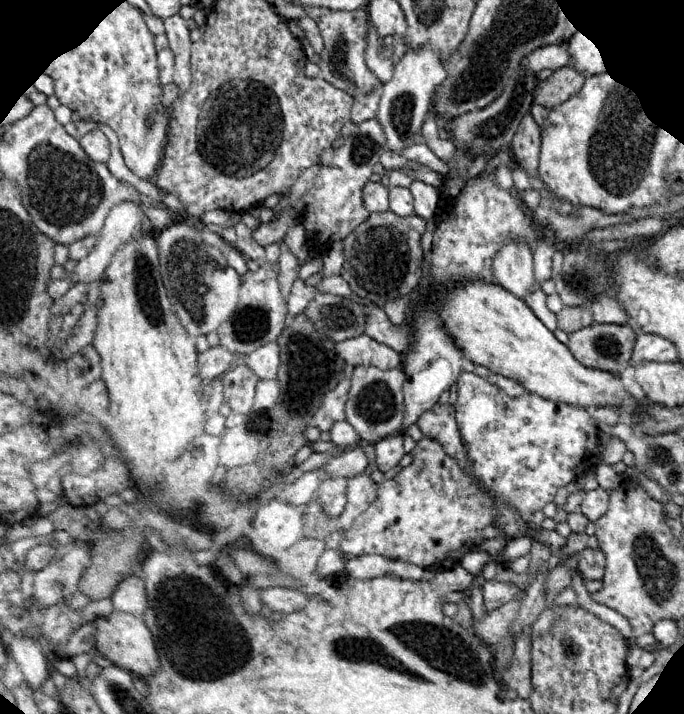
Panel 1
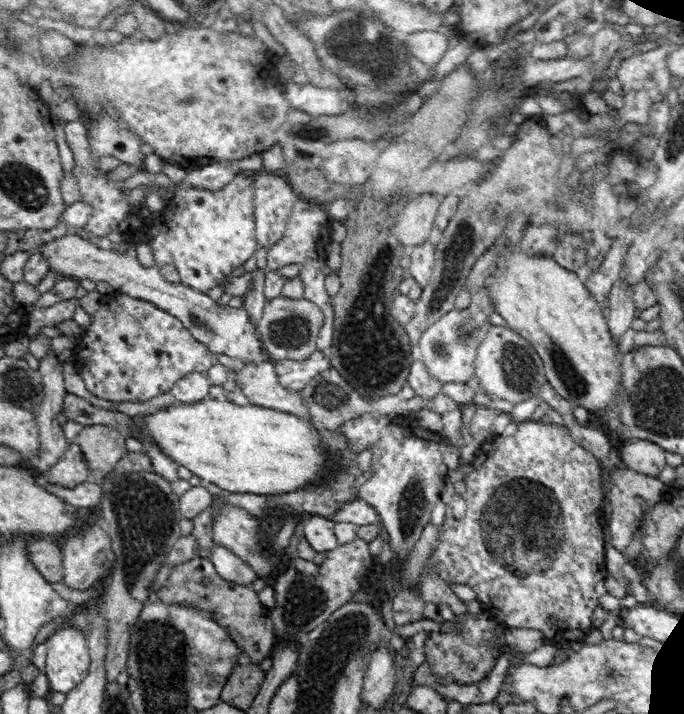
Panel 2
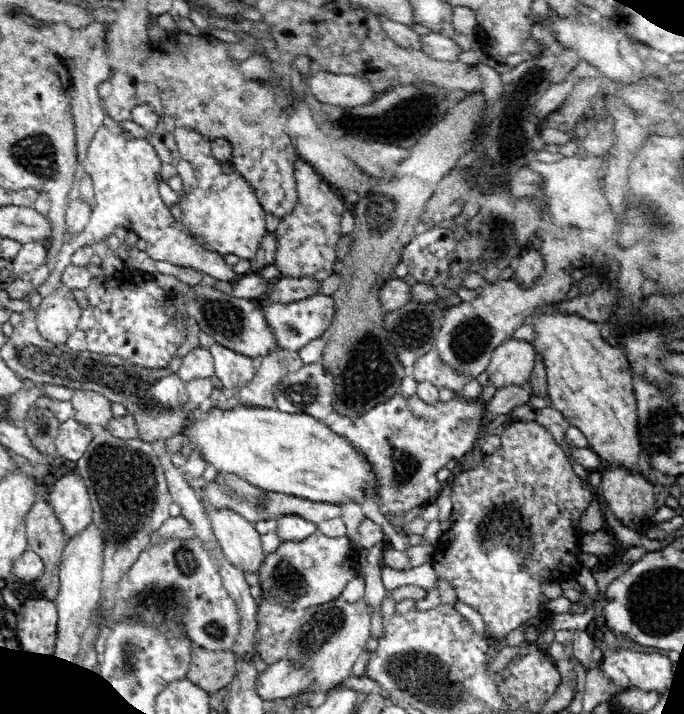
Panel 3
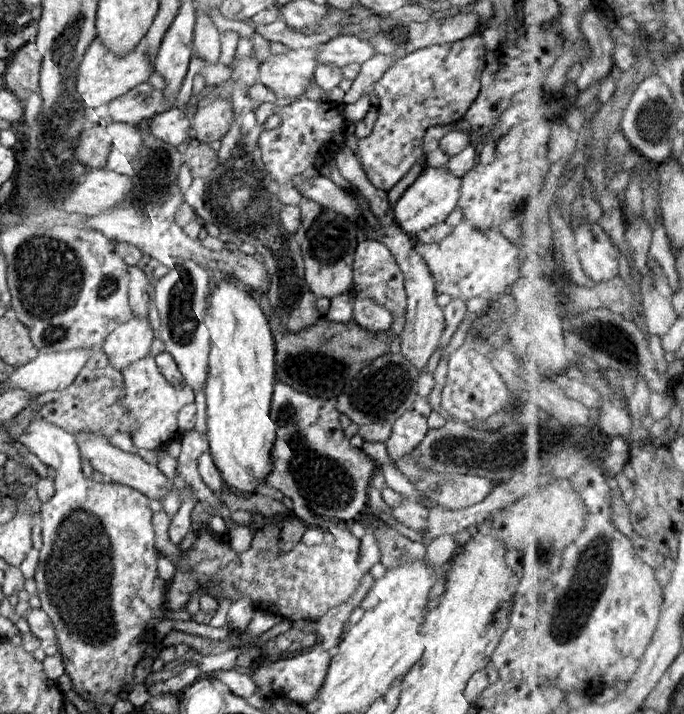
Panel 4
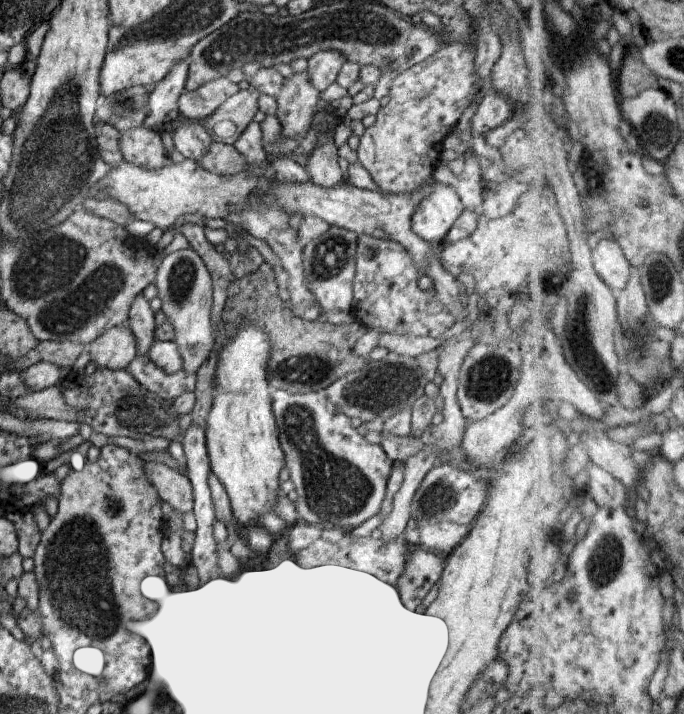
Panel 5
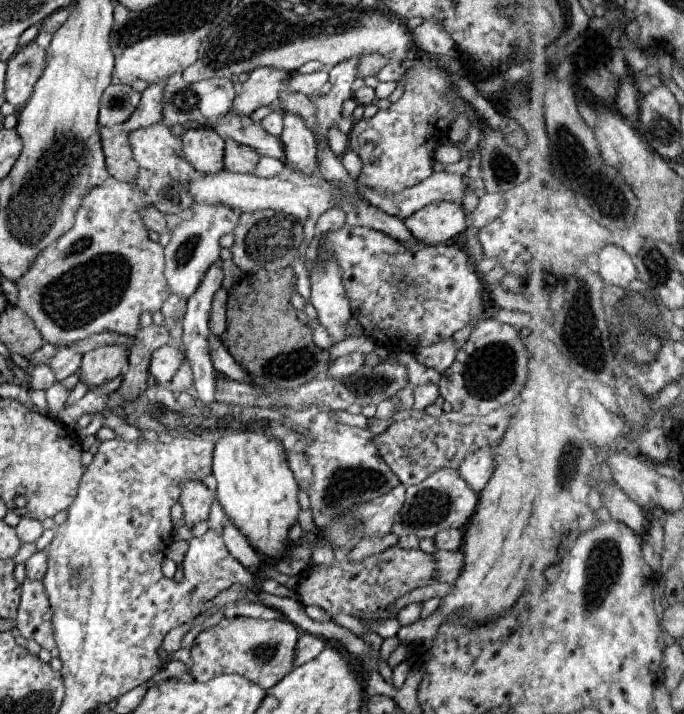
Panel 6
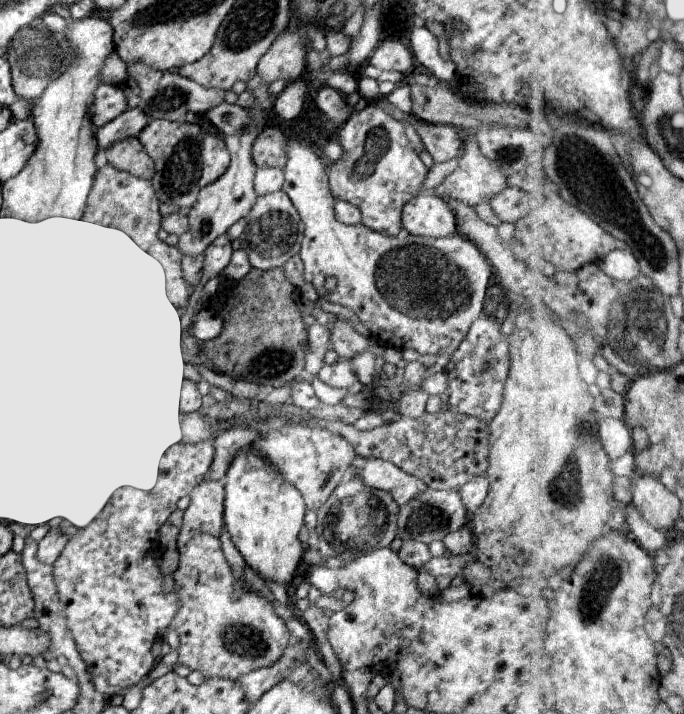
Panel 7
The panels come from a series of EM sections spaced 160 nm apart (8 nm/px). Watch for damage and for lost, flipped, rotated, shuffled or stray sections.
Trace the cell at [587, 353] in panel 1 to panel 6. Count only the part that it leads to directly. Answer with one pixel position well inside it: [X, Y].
[262, 88]

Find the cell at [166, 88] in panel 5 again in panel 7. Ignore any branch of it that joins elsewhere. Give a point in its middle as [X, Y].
[129, 124]

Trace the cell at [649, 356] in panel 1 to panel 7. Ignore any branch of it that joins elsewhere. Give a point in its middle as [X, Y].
[215, 157]

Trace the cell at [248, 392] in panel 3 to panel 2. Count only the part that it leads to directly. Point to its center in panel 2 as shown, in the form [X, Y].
[294, 374]

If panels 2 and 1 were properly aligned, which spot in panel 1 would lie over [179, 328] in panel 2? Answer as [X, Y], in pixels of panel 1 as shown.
[481, 447]

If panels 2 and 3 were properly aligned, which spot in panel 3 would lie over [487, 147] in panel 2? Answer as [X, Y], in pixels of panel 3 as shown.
[505, 161]

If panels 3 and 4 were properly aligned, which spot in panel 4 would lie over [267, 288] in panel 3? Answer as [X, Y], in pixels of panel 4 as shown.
[376, 256]

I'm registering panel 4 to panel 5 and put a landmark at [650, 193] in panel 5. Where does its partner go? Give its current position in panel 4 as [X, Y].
[646, 186]

